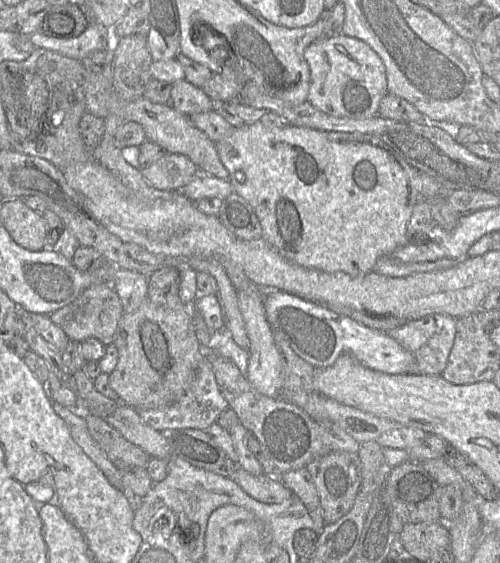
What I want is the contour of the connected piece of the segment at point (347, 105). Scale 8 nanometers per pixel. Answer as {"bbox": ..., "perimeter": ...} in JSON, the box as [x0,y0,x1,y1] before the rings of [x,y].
{"bbox":[304,34,388,120],"perimeter":[[[339,34],[321,37],[304,51],[310,70],[308,102],[334,117],[356,120],[378,115],[382,98],[388,93],[386,70],[378,54],[365,42]]]}

